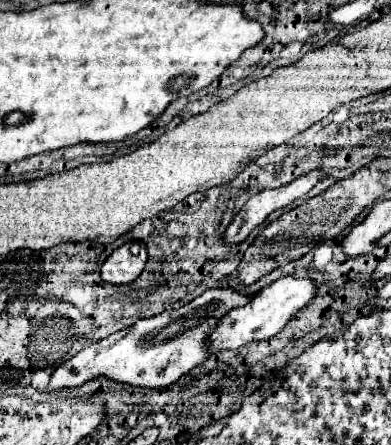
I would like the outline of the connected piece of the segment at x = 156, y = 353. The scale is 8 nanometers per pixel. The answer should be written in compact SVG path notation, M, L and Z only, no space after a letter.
M213 288L181 306L173 312L163 312L151 318L141 318L133 326L123 328L89 348L81 350L71 360L63 362L53 374L49 384L43 388L47 392L81 386L93 378L109 378L113 382L143 386L143 388L165 388L179 380L179 376L187 374L195 366L203 364L203 350L199 350L199 342L203 334L207 334L207 326L219 318L219 314L227 314L227 310L235 306L243 306L249 296L243 296L231 288Z

